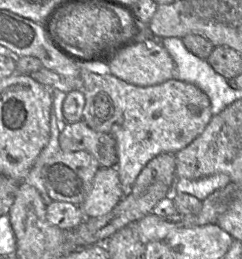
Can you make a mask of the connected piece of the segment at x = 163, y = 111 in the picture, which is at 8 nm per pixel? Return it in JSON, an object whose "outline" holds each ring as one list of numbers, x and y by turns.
{"outline":[[79,64,85,96,83,121,94,131,110,134,116,140,117,165,121,187,127,192,147,163,163,153,176,154,203,133,213,117,209,97,197,86,169,79,161,84,140,87,129,84,109,73,109,67,89,68]]}

